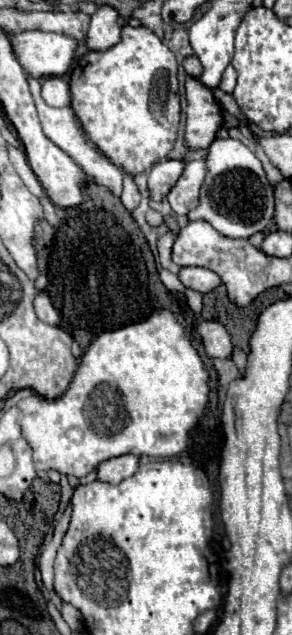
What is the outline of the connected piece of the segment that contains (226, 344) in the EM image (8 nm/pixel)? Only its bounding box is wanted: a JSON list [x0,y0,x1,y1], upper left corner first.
[196,320,232,358]

